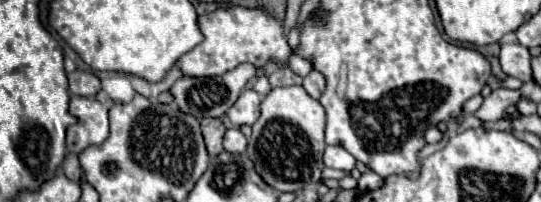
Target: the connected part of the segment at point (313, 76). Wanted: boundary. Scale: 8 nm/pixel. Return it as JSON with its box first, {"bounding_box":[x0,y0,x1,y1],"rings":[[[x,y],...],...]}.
{"bounding_box":[303,71,325,99],"rings":[[[311,71],[305,79],[303,79],[303,87],[309,93],[309,97],[319,99],[323,89],[325,89],[325,77],[319,71]]]}

